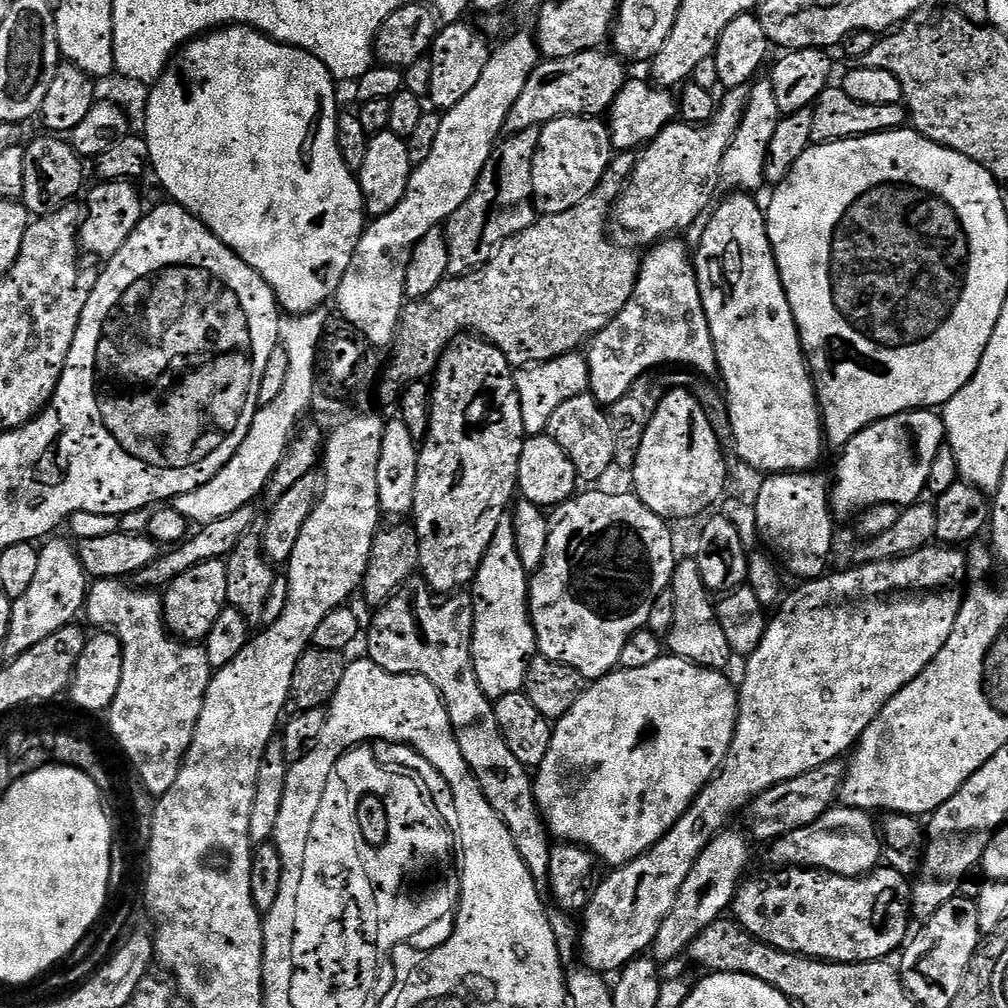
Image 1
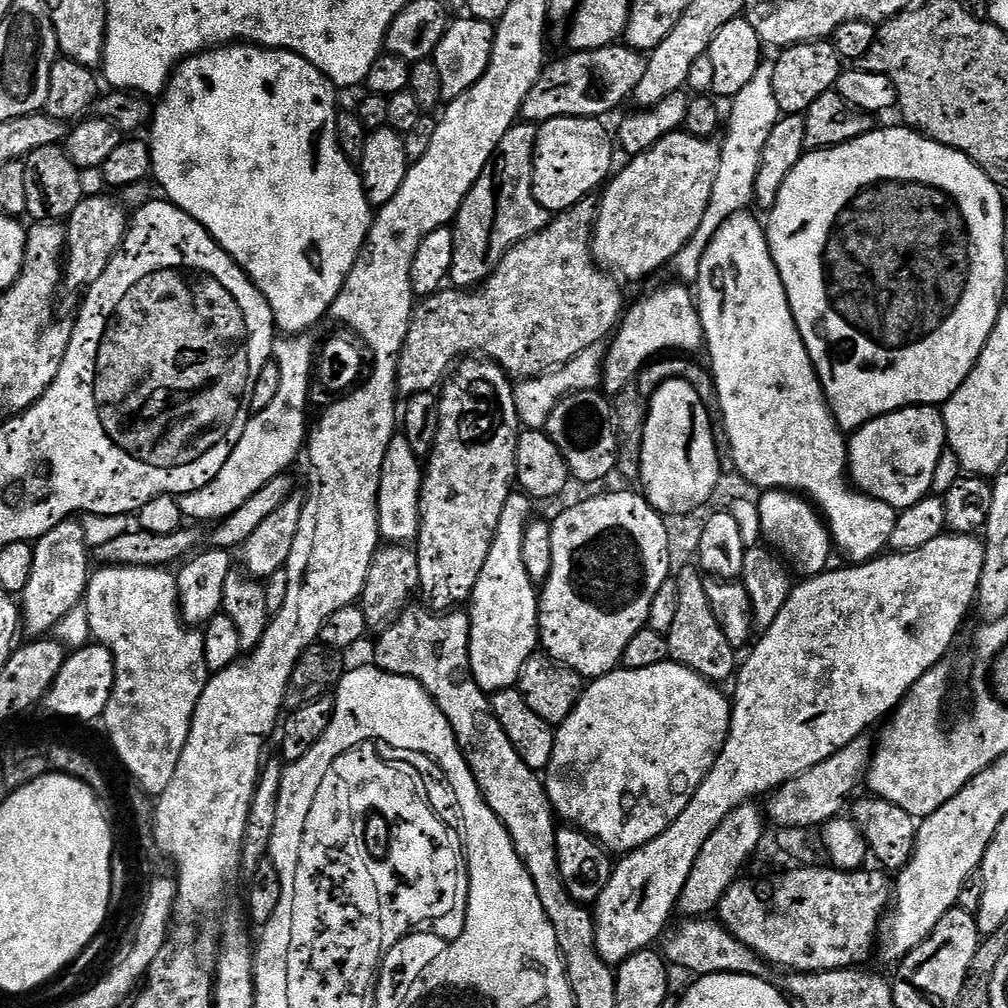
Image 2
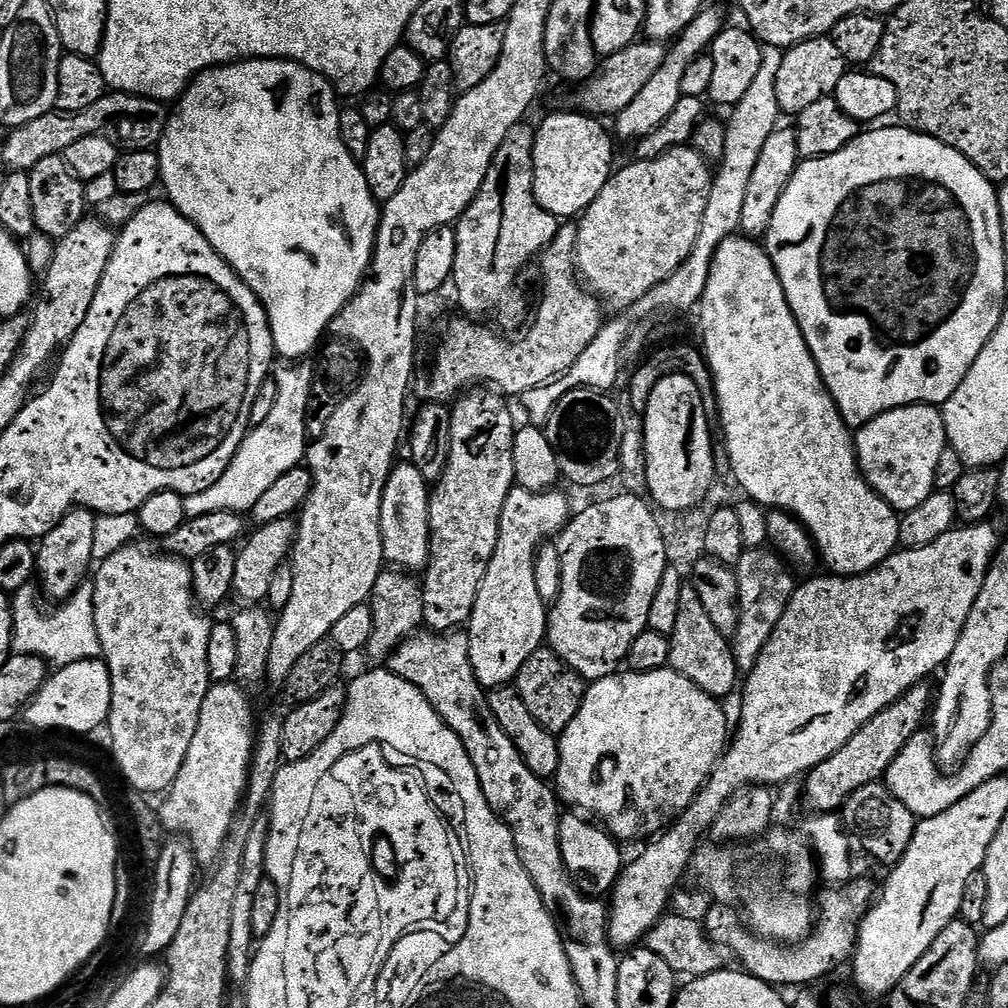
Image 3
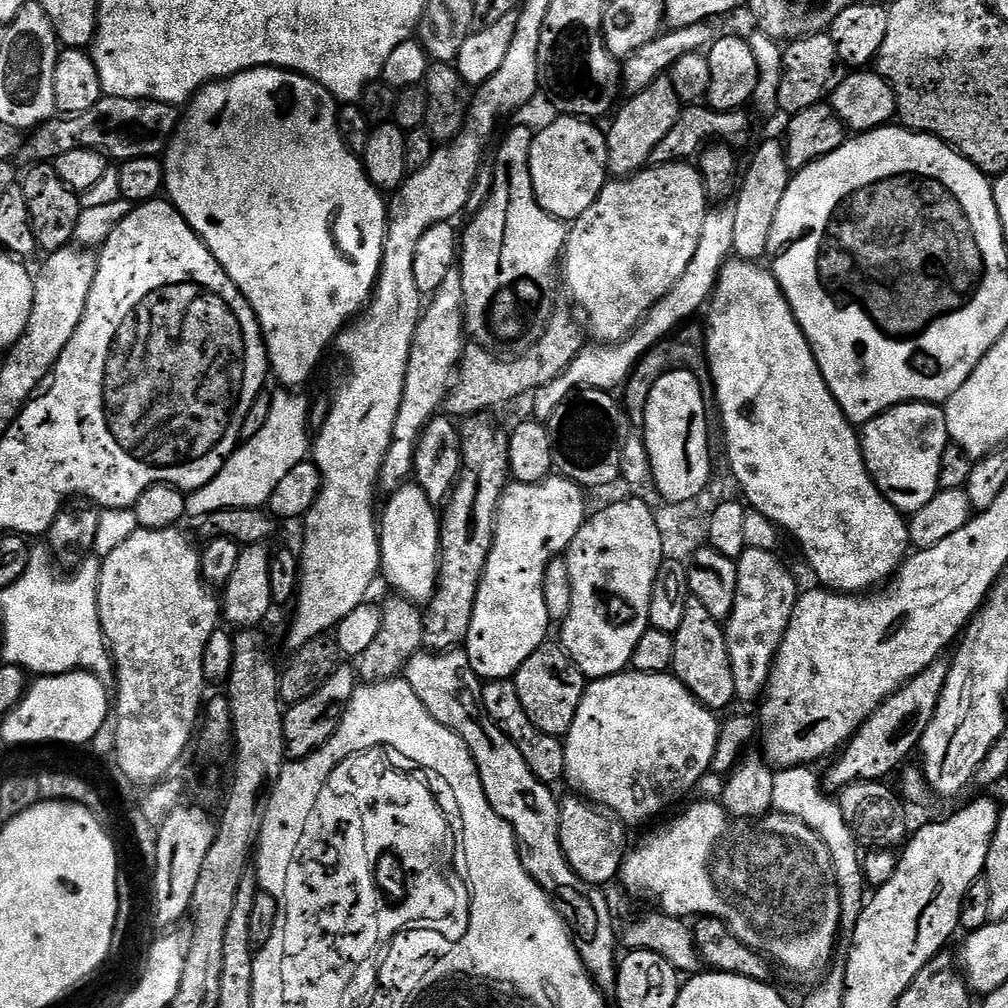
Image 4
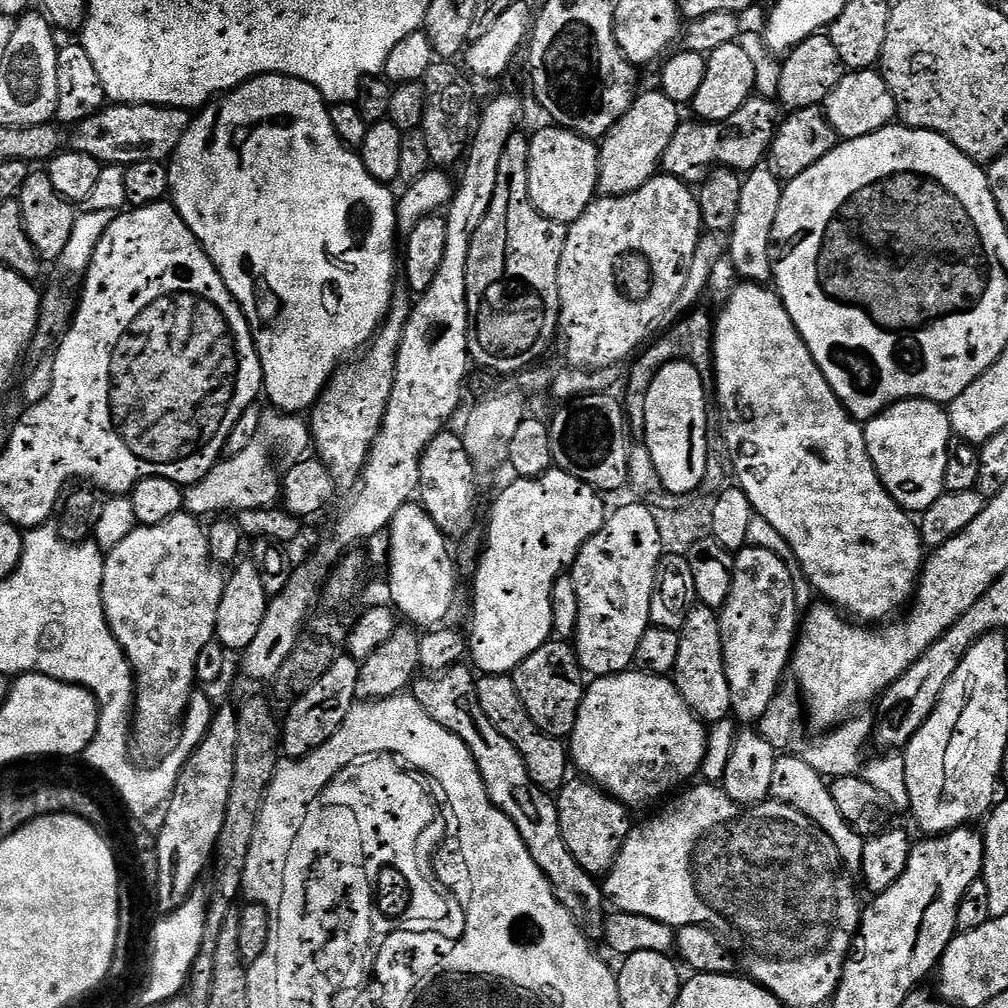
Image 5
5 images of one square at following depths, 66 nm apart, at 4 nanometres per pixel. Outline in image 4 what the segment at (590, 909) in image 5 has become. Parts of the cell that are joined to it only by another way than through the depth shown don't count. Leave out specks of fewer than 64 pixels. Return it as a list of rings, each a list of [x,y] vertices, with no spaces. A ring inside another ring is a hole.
[[[421,650],[410,658],[402,673],[402,679],[418,694],[422,706],[438,723],[446,726],[458,738],[466,742],[474,762],[478,766],[478,774],[482,778],[482,790],[486,790],[486,798],[498,815],[512,827],[516,835],[516,844],[520,848],[520,857],[524,868],[538,882],[538,886],[552,900],[568,931],[572,933],[572,941],[592,975],[592,981],[605,994],[615,993],[616,969],[618,955],[618,924],[612,921],[612,908],[604,897],[603,887],[587,884],[574,874],[570,862],[566,862],[566,854],[562,854],[562,842],[558,830],[560,805],[549,785],[542,783],[534,774],[530,774],[530,766],[526,766],[526,758],[518,754],[518,746],[502,734],[502,730],[486,714],[482,702],[484,684],[480,676],[474,674],[474,666],[470,666],[467,651],[434,652]]]

